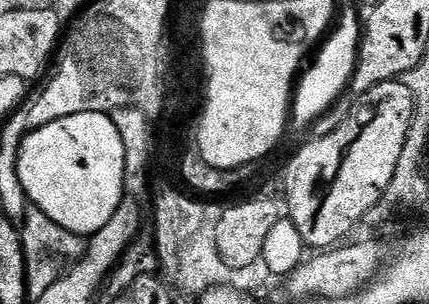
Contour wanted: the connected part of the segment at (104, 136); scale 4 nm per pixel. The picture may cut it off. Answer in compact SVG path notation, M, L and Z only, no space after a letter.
M102 110L77 113L26 132L16 161L16 173L26 198L61 229L82 237L96 235L102 227L109 225L113 213L117 213L125 202L125 145L114 118L103 114Z

